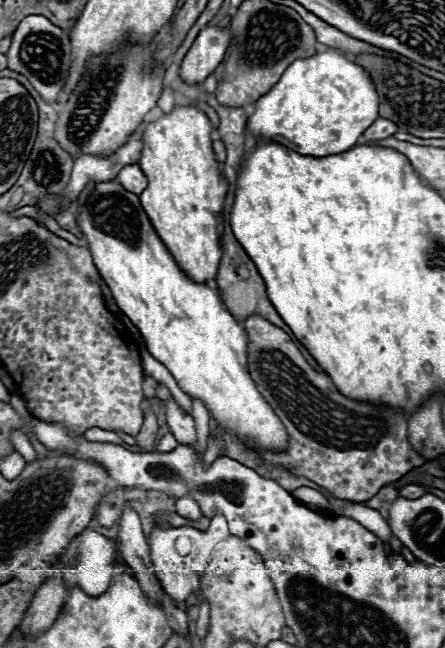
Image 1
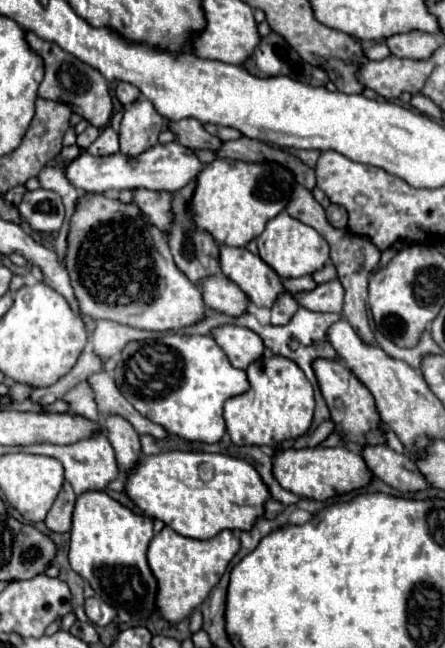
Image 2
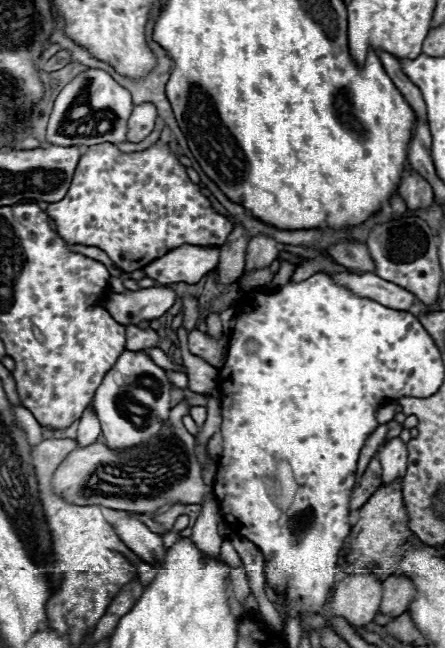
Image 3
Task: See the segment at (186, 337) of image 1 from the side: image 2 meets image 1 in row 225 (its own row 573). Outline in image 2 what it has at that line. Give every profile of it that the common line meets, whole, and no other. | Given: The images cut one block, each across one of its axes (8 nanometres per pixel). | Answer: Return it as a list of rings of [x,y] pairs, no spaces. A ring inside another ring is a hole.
[[[88,490],[76,498],[70,530],[68,560],[76,574],[90,582],[96,596],[114,608],[130,612],[134,618],[154,618],[156,578],[152,576],[146,550],[154,536],[152,518],[134,514],[104,490]]]

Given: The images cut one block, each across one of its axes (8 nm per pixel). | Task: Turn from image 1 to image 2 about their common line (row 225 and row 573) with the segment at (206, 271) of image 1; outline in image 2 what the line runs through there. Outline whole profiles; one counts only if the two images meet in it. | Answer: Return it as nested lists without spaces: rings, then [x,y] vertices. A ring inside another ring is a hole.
[[[164,528],[156,534],[148,546],[148,566],[158,582],[156,590],[156,610],[170,624],[178,624],[190,616],[190,612],[200,606],[210,590],[218,584],[226,566],[240,548],[240,540],[234,532],[222,530],[210,540],[194,540],[176,534],[172,528]]]

